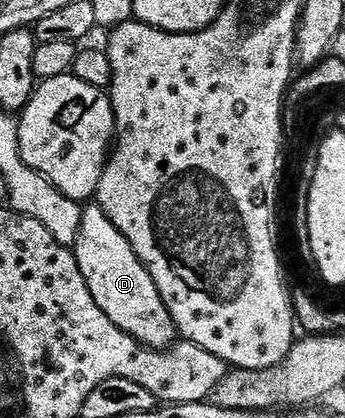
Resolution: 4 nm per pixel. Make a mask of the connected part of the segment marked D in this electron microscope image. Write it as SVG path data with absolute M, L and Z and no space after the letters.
M96 204L82 209L75 253L79 272L83 272L83 280L87 280L91 296L95 296L95 304L107 312L107 320L111 320L111 324L123 328L127 336L151 350L168 350L178 341L177 325L171 320L171 312L167 312L167 304L163 304L159 296L159 288L155 288L155 280L151 280L127 236L107 220L107 212Z

